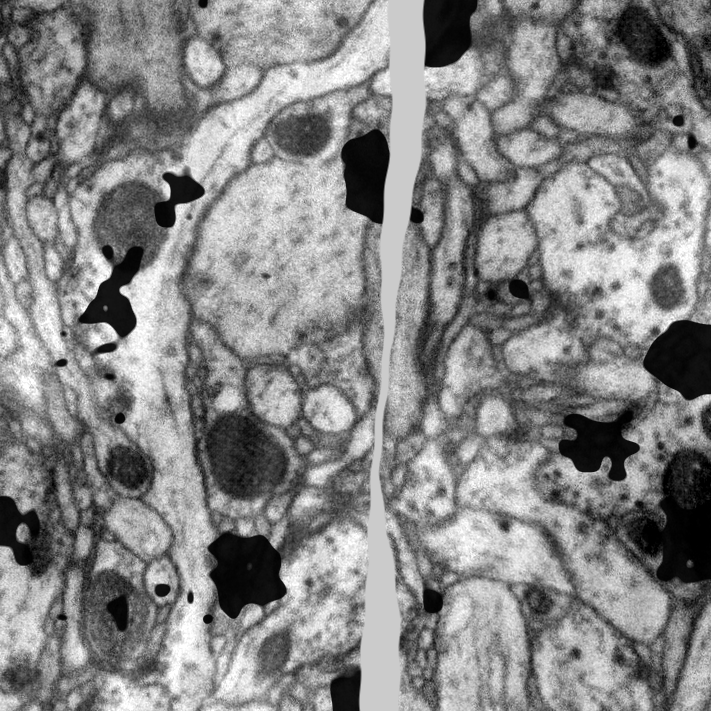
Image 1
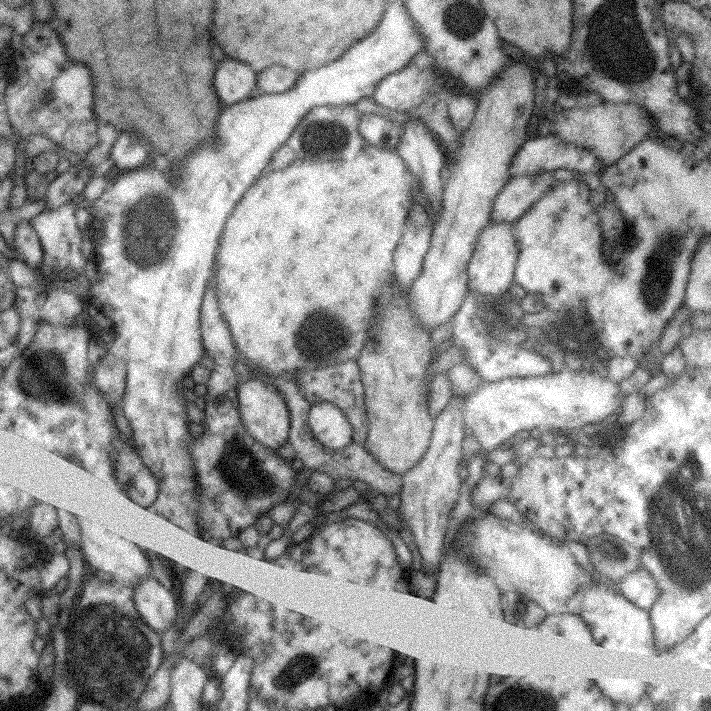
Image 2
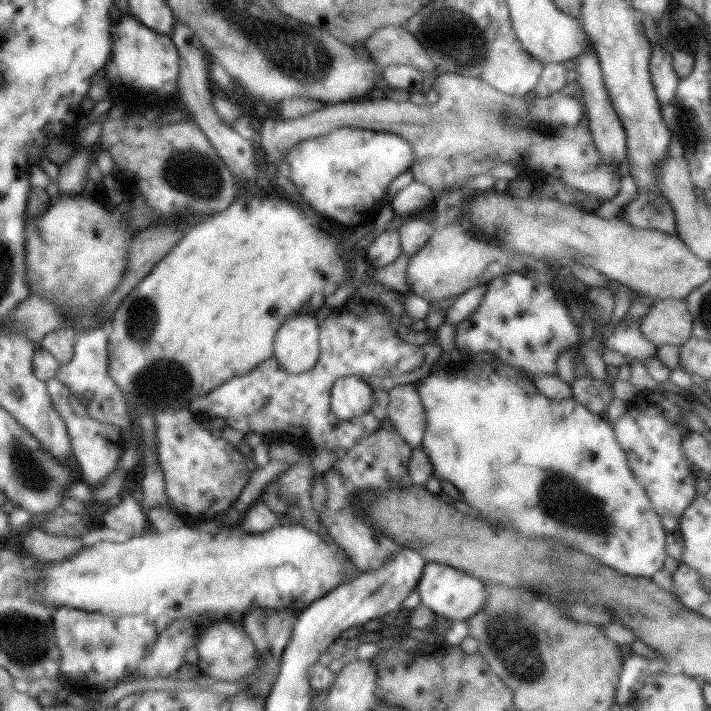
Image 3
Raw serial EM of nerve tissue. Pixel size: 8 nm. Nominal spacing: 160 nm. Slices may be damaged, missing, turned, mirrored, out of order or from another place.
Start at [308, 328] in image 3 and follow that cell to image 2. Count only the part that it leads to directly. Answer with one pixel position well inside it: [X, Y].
[265, 415]

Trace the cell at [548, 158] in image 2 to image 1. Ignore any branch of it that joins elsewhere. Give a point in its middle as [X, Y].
[528, 150]

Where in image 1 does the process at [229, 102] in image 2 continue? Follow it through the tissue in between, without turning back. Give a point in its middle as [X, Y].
[205, 66]

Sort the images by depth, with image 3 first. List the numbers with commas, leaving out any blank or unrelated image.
3, 1, 2

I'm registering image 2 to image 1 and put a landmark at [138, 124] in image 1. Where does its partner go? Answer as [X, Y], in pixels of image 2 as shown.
[154, 132]

